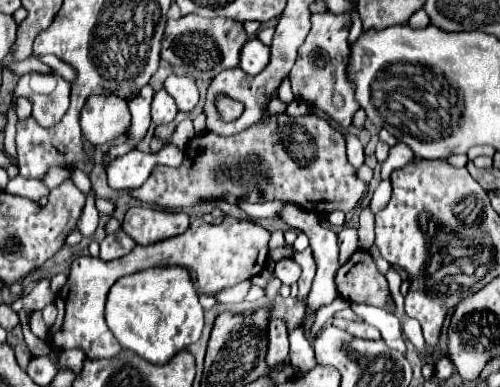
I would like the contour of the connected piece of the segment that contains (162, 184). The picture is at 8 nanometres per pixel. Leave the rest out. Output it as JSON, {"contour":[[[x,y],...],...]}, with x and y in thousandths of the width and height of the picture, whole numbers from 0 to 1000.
{"contour":[[[528,295],[528,305],[516,320],[500,326],[492,341],[456,357],[408,341],[404,351],[384,357],[380,377],[368,393],[368,424],[360,434],[312,429],[292,475],[276,491],[264,491],[264,506],[284,522],[320,527],[332,537],[372,537],[388,527],[408,527],[420,512],[448,512],[460,527],[472,527],[476,517],[584,517],[596,522],[608,543],[652,563],[668,543],[700,548],[728,506],[732,486],[732,470],[712,455],[712,434],[692,408],[692,357],[652,310],[624,295],[596,305],[580,305],[572,295],[536,305],[536,295]]]}

